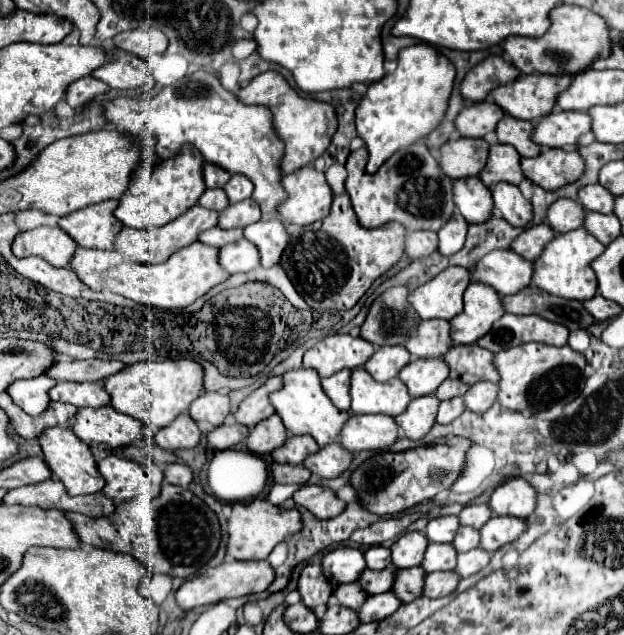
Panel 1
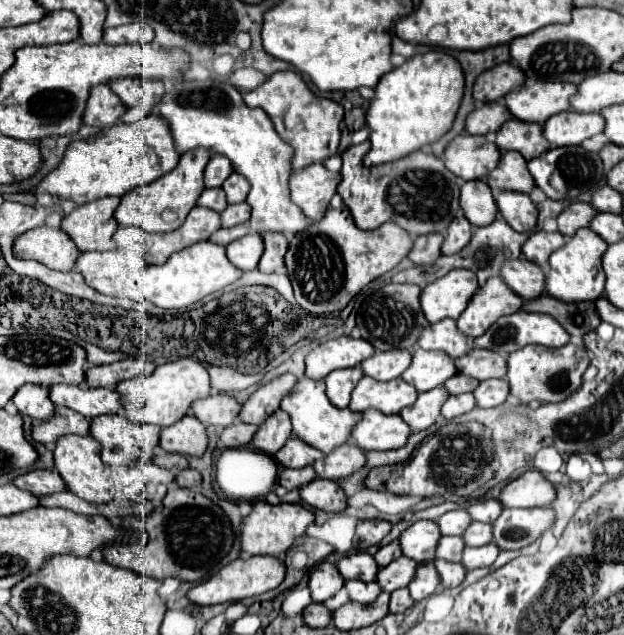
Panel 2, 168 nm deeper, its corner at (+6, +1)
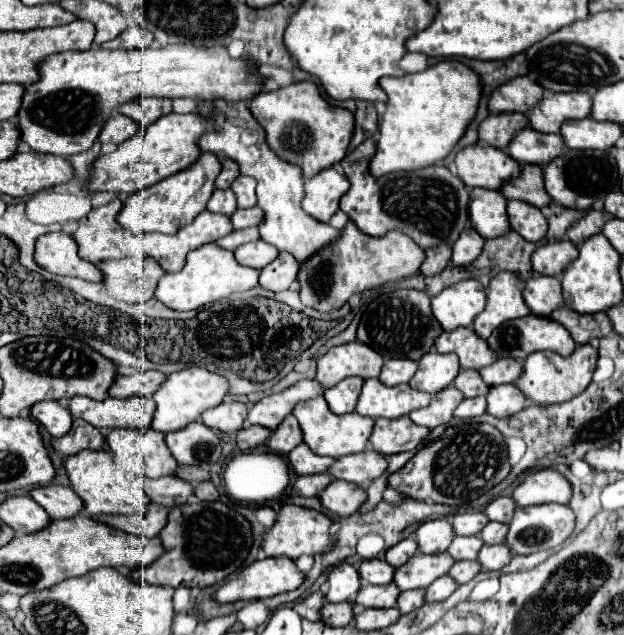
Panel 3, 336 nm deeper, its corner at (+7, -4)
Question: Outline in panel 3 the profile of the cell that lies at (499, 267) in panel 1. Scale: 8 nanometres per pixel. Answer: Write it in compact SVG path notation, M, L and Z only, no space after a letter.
M539 276L529 278L523 288L523 296L527 306L533 314L549 316L555 308L563 306L563 292L561 292L561 280L555 276Z

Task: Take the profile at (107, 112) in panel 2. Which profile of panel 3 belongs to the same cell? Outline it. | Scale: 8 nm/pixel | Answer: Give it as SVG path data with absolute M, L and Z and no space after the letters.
M119 114L119 116L115 116L113 120L109 120L109 122L105 124L105 128L101 130L99 140L101 140L101 144L119 146L121 142L129 140L131 136L135 136L135 134L139 134L139 132L141 132L141 128L139 128L139 124L137 124L135 120L129 120L127 116Z

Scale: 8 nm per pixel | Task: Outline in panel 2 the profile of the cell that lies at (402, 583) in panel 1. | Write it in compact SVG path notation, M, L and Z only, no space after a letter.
M426 561L426 563L418 565L414 579L408 583L408 591L414 601L420 601L420 599L436 593L438 585L440 585L440 579L438 579L438 573L434 571L434 563Z

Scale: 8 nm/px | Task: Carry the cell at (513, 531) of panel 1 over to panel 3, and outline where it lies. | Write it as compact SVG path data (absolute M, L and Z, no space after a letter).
M537 504L537 506L525 506L517 508L515 516L509 524L509 534L507 534L507 546L515 554L531 554L547 548L561 546L573 532L575 528L575 514L567 504Z

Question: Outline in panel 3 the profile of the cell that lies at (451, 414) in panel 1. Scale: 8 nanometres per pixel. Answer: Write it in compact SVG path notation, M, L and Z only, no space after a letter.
M477 396L477 398L463 400L463 402L457 406L455 416L457 416L457 418L475 418L475 416L481 416L485 410L487 410L485 398L483 398L483 396Z

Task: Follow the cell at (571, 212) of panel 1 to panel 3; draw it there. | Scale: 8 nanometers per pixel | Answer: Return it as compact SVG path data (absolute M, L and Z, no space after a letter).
M589 210L589 212L585 214L585 218L581 218L581 220L567 232L567 236L569 236L569 240L571 240L573 244L581 246L587 238L599 234L599 232L603 230L605 222L607 222L607 214L605 214L605 212Z

